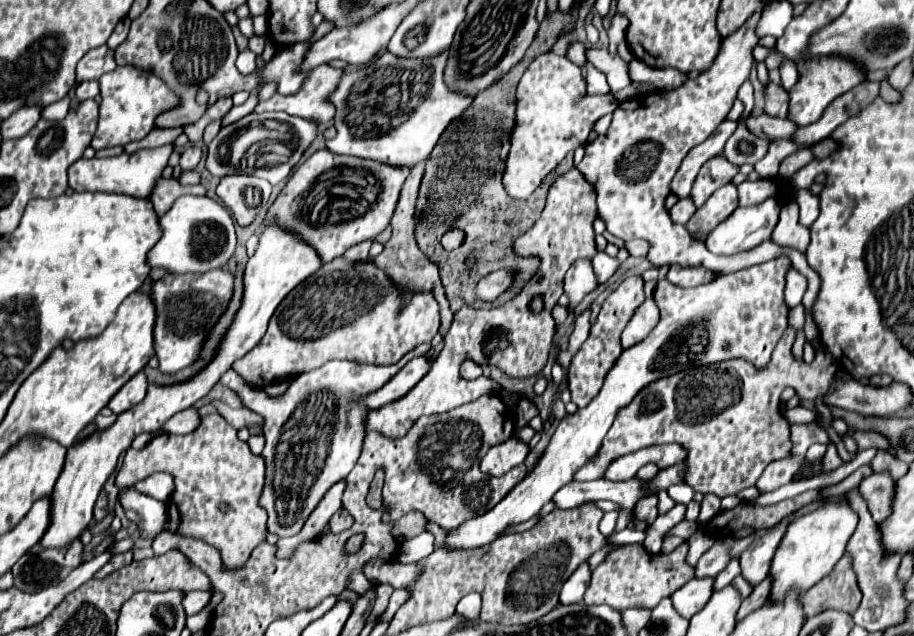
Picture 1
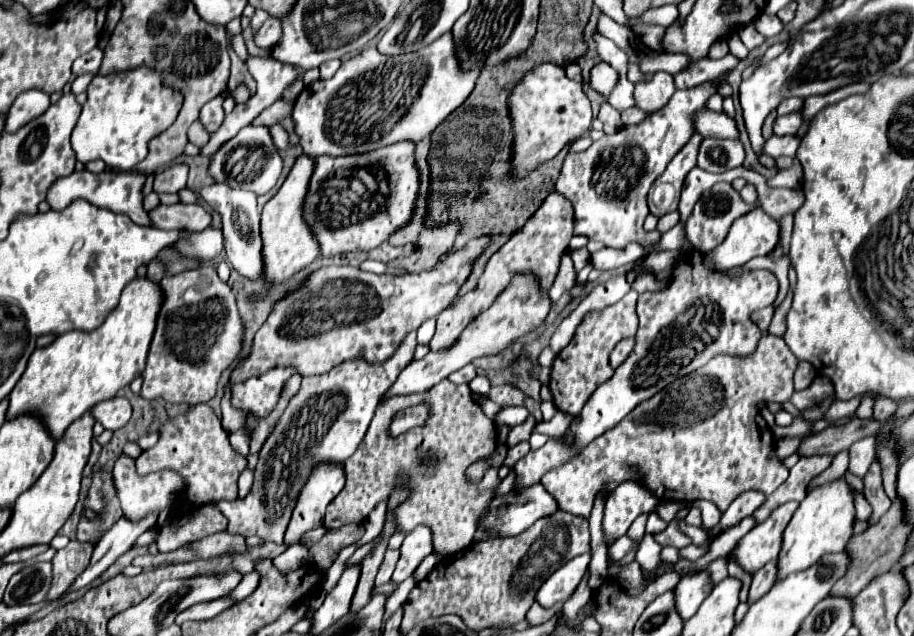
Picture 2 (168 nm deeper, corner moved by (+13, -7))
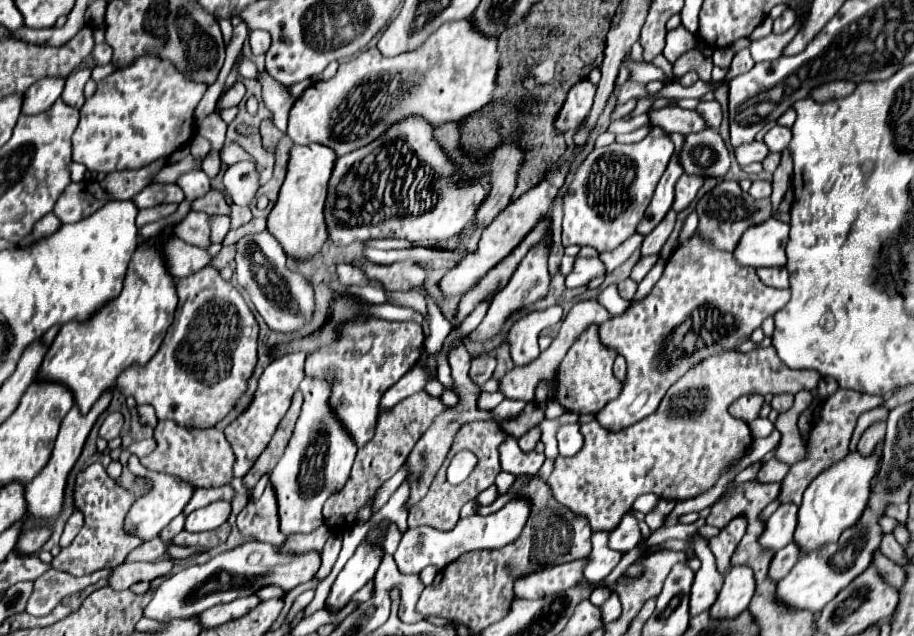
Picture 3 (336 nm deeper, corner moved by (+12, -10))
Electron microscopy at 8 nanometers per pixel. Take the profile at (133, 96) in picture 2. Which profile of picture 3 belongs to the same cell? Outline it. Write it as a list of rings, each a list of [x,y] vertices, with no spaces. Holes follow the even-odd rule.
[[[143,56],[135,64],[113,72],[97,84],[97,92],[85,100],[81,106],[81,122],[73,132],[73,162],[87,166],[93,172],[115,172],[127,168],[143,168],[153,160],[163,156],[171,156],[177,148],[187,144],[193,136],[193,110],[205,94],[207,86],[183,86],[187,80],[183,74],[175,70],[175,66],[167,60],[159,60],[157,56]]]

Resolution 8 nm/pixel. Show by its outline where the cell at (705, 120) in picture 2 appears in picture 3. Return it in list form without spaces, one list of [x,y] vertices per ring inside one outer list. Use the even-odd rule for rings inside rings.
[[[667,106],[661,110],[649,110],[649,118],[653,126],[661,126],[667,132],[681,132],[681,134],[693,134],[707,130],[707,122],[703,116],[695,110],[683,110],[679,106]]]

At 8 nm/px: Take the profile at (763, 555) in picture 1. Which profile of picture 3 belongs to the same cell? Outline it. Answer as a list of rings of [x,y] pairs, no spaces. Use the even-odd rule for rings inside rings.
[[[781,504],[773,516],[767,520],[763,534],[759,536],[759,544],[765,550],[777,552],[779,548],[787,546],[793,540],[793,530],[797,526],[797,506],[795,504]]]

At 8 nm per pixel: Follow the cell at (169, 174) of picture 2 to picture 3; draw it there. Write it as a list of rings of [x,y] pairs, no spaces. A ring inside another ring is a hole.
[[[161,182],[149,184],[145,190],[141,190],[141,192],[133,198],[133,202],[135,202],[139,208],[157,206],[157,204],[163,204],[163,202],[181,204],[181,200],[183,200],[183,190],[181,190],[177,184],[161,184]]]

